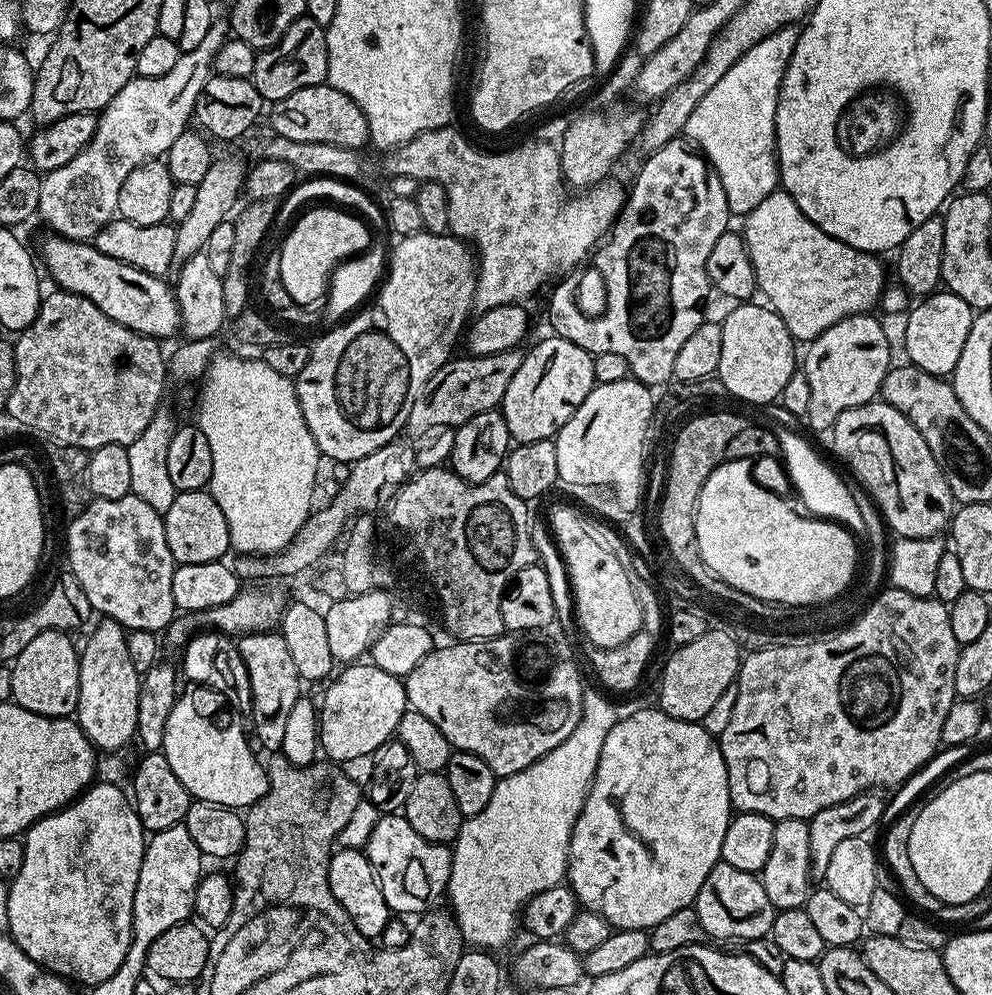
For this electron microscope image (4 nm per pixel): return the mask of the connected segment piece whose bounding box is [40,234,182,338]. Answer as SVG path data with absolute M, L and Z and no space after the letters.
M48 234L41 246L44 264L57 289L85 296L106 318L114 318L122 326L143 336L165 338L181 331L180 308L176 305L173 285L167 279L146 274L118 258L110 258L97 250L95 243L68 240Z

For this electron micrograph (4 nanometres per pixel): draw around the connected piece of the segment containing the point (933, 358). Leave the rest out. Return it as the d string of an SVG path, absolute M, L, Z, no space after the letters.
M937 290L931 296L923 297L917 304L920 305L917 308L915 305L903 321L907 363L935 376L951 377L958 366L958 358L962 358L962 346L966 346L974 310L966 302L962 302L962 298L947 290Z

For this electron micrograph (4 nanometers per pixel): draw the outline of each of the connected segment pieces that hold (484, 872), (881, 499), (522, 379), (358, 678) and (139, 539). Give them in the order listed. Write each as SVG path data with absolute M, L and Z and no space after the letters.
M585 687L582 718L578 718L578 726L574 726L570 738L566 738L562 746L554 746L554 750L538 758L538 762L526 766L526 770L497 779L494 794L490 794L490 802L486 802L481 812L467 817L461 823L460 833L452 848L452 873L448 879L447 895L452 896L450 906L454 911L456 924L469 945L479 946L484 950L502 947L511 938L512 931L518 928L518 917L529 898L542 890L553 888L565 879L572 847L572 832L576 829L576 820L598 770L598 758L602 758L606 734L614 730L618 719L618 711L607 700L609 697L603 691L593 688Z
M873 402L854 406L854 410L846 410L846 414L838 414L834 426L830 429L832 448L848 463L848 468L860 479L859 487L871 497L879 509L885 525L900 538L939 537L940 531L947 529L952 523L954 501L952 487L948 485L948 477L940 461L930 454L930 446L918 434L918 430L894 406L883 402Z
M552 334L549 340L536 344L524 352L518 374L506 386L502 411L506 418L508 435L513 441L525 444L539 440L551 440L562 426L586 402L586 394L595 388L593 355L574 342Z
M353 662L341 667L339 672L327 685L329 688L324 692L324 701L318 704L319 747L323 755L325 752L332 760L371 757L378 746L395 737L402 714L409 711L403 679L386 674L386 670L371 662Z
M129 494L122 498L89 499L70 523L70 575L82 582L93 613L118 622L125 630L163 633L178 616L174 602L177 562L166 542L163 515L146 506L142 498Z

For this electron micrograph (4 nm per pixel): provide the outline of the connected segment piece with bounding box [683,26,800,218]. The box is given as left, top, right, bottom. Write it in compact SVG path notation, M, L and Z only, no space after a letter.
M789 26L762 38L758 46L750 46L750 50L746 50L746 54L742 54L742 58L734 62L734 66L726 70L726 75L706 93L706 98L698 102L698 107L694 109L694 114L690 114L684 127L683 135L699 149L718 174L722 190L726 190L729 213L733 217L747 216L754 210L754 206L758 206L758 202L762 202L771 192L777 191L780 182L780 166L776 163L778 94L782 78L786 74L786 66L794 54L794 46L799 37L799 31Z

